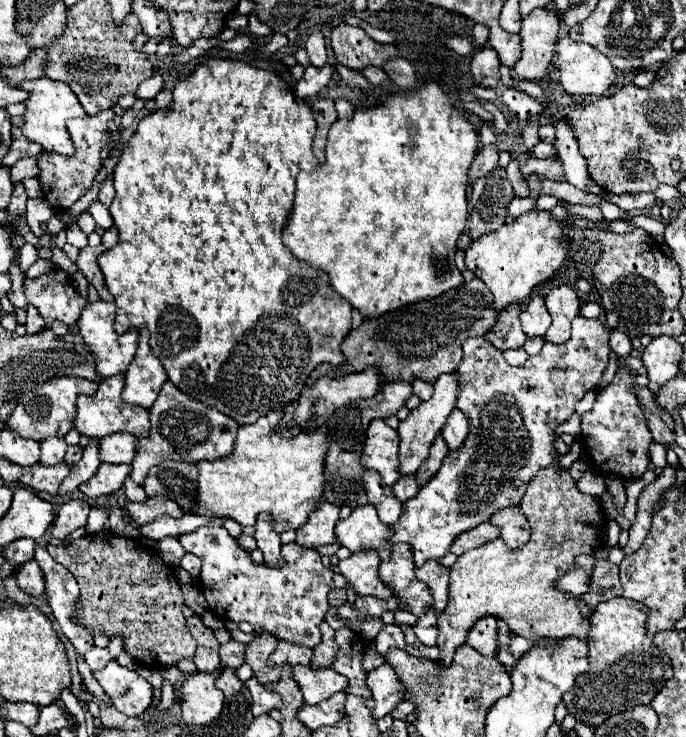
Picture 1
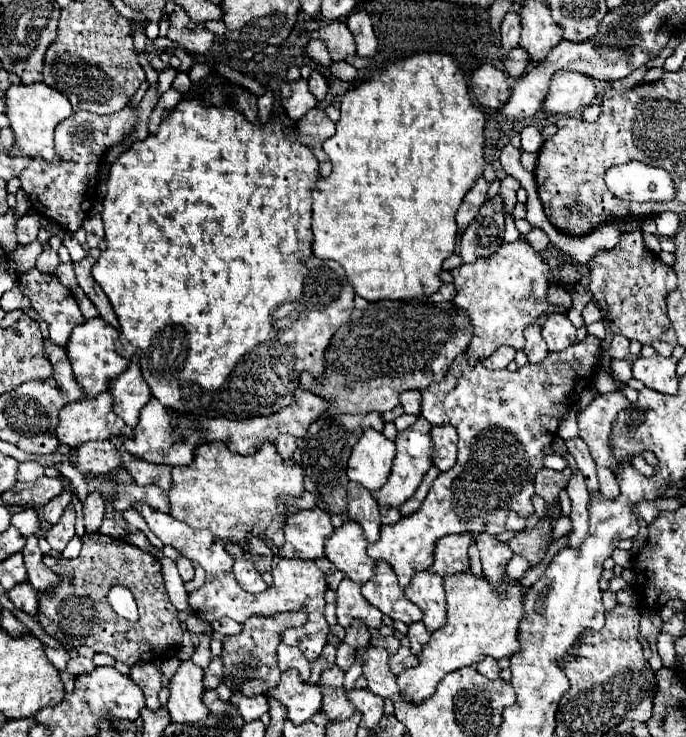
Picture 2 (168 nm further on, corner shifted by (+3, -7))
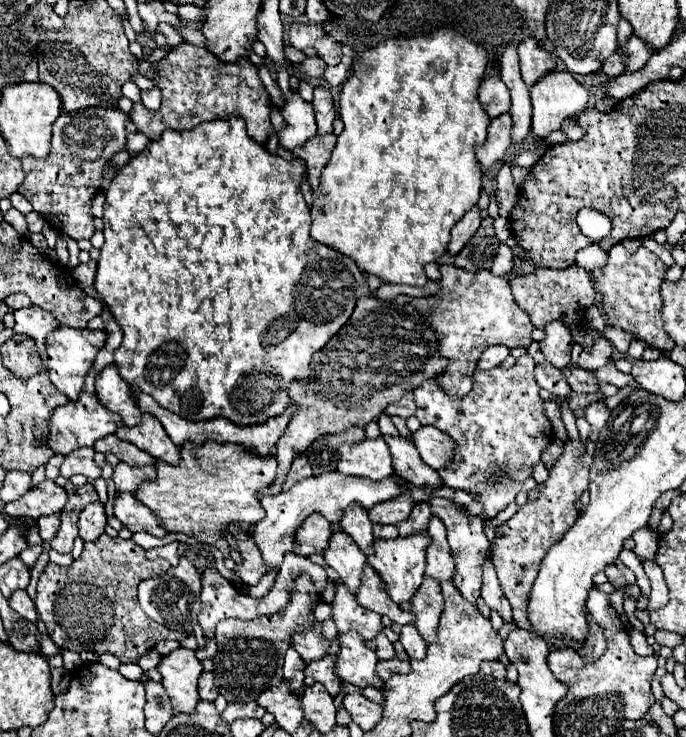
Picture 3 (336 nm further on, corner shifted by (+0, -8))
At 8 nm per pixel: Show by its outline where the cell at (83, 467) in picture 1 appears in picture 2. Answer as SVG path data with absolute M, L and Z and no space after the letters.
M64 489L62 495L58 495L58 497L52 499L46 507L42 507L42 517L46 519L46 523L56 525L56 523L60 521L60 517L62 517L64 509L70 505L70 501L72 501L72 495Z

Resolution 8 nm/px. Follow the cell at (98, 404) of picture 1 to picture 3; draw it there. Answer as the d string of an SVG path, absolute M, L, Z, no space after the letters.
M83 392L79 400L53 410L47 444L55 454L67 456L81 446L93 446L97 442L97 404L101 402L95 394Z

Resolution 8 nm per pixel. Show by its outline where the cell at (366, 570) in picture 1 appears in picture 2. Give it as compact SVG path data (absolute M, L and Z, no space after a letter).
M344 577L336 589L336 615L338 623L344 629L348 629L354 619L364 621L368 629L380 629L382 625L382 611L370 607L370 603L366 603L360 593L360 585L350 581L348 577Z

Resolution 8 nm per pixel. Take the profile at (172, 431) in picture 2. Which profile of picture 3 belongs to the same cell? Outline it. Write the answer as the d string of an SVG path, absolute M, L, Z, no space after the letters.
M143 414L141 424L127 428L121 426L115 432L121 440L135 444L137 448L141 448L143 452L151 454L155 460L163 460L167 464L179 464L181 456L179 456L179 446L173 444L165 432L165 428L161 426L161 422L155 416Z

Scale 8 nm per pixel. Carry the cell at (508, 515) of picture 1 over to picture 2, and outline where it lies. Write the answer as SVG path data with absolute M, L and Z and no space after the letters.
M478 535L476 541L480 549L480 559L482 559L482 575L488 579L492 587L500 587L500 581L504 577L504 567L512 559L512 551L506 543L498 541L494 535Z

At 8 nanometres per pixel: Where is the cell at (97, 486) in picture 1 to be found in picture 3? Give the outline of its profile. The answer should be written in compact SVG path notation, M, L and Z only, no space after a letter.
M91 502L85 506L85 510L79 516L79 536L89 542L97 540L97 536L103 534L103 528L107 524L105 508L101 502Z

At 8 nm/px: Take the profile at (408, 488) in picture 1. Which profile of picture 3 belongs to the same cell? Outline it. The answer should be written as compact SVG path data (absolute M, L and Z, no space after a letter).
M375 524L373 528L375 538L395 538L397 536L397 526L389 526L389 524Z

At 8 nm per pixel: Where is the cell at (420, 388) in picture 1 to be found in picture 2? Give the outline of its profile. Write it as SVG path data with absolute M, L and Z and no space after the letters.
M406 391L400 395L400 405L404 413L418 415L420 413L420 393L418 391Z

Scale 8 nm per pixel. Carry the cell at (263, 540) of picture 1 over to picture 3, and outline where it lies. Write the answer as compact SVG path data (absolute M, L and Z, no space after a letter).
M251 538L251 544L249 542L239 542L239 552L243 556L243 566L237 568L235 572L241 576L241 580L245 584L255 586L263 578L263 574L267 572L267 566L263 562L261 550L257 548L257 544Z

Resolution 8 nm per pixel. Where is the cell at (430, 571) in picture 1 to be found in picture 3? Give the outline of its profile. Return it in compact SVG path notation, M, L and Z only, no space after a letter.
M425 576L423 584L415 592L415 596L411 598L409 606L417 616L415 626L419 628L423 640L427 644L435 642L437 640L437 628L439 628L439 616L443 612L443 594L441 594L439 582Z

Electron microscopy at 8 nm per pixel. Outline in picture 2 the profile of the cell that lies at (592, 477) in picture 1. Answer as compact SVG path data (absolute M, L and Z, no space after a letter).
M574 469L566 491L572 499L572 535L570 535L570 545L576 547L580 541L586 539L588 535L588 489L586 489L586 481L584 475L580 473L580 469Z

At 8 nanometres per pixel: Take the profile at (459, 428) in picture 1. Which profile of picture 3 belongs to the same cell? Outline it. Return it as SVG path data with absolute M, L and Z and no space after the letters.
M421 426L413 434L413 444L417 446L421 458L425 464L429 464L433 470L441 470L451 464L455 456L455 442L447 432L441 432L433 426Z

